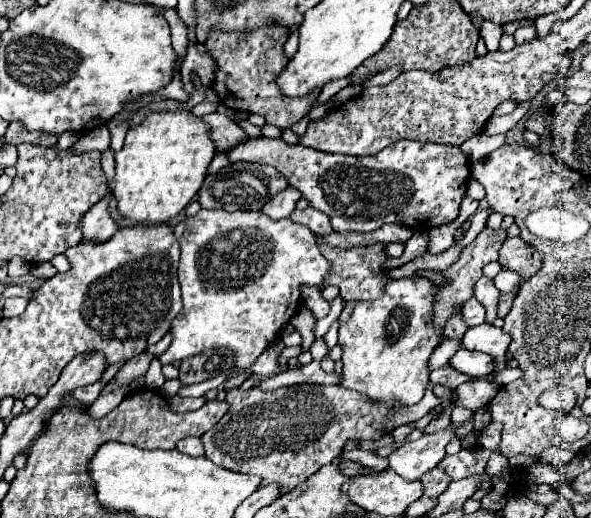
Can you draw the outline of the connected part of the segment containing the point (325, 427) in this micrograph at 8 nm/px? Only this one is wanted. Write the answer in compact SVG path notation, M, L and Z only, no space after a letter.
M290 386L274 392L252 388L248 392L232 388L226 392L230 404L224 418L212 426L204 436L204 456L214 464L240 474L256 474L262 478L260 486L276 482L282 494L288 494L324 464L340 456L348 438L378 440L394 426L414 422L440 406L432 386L426 388L424 398L414 406L400 406L400 410L372 404L356 390L342 386Z

